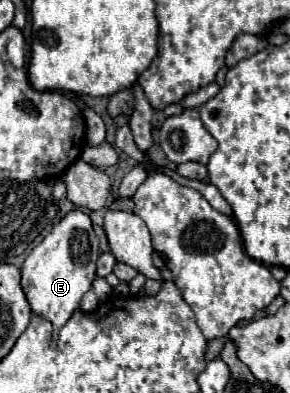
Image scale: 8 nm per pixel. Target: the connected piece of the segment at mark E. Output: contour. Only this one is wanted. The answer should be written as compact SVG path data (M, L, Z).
M78 208L68 212L60 222L56 222L50 234L24 260L22 288L32 306L32 312L52 322L52 346L58 340L60 328L70 320L74 310L80 306L82 296L90 290L92 280L96 278L96 260L98 236L92 230L90 216Z

